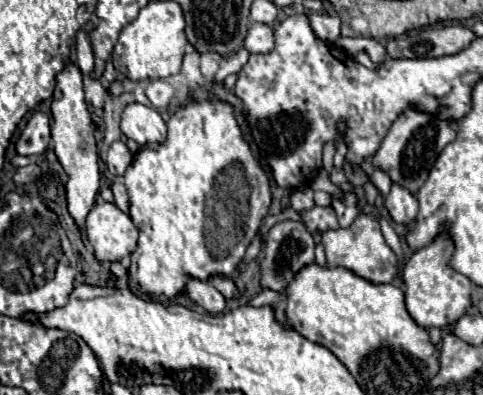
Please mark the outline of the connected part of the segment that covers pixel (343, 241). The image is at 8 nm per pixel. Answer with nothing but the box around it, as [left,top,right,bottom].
[322,215,398,283]

